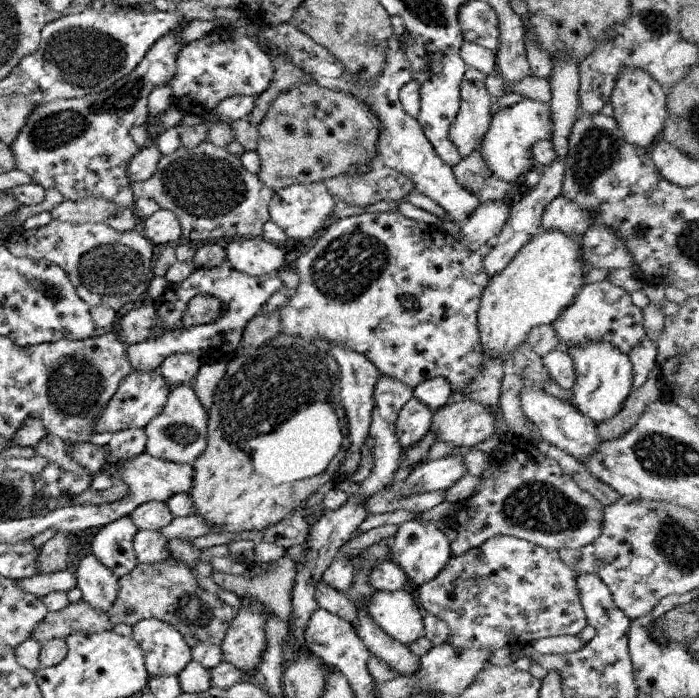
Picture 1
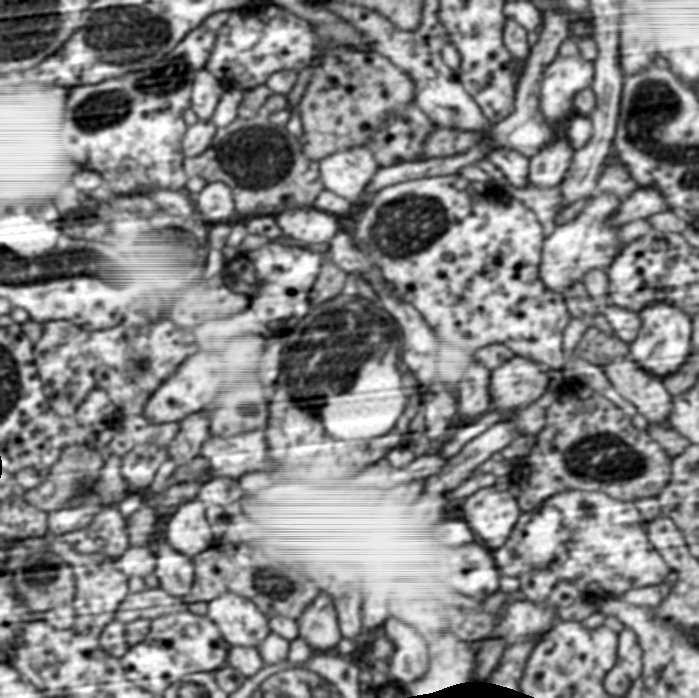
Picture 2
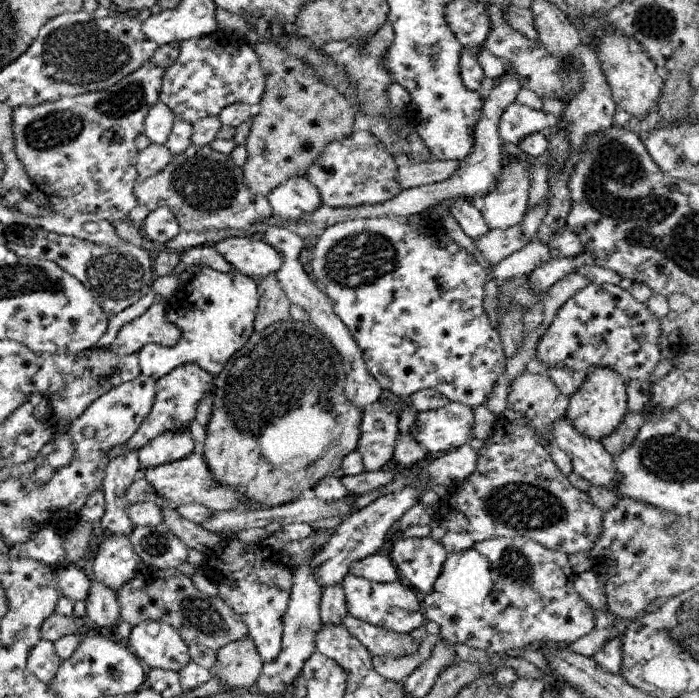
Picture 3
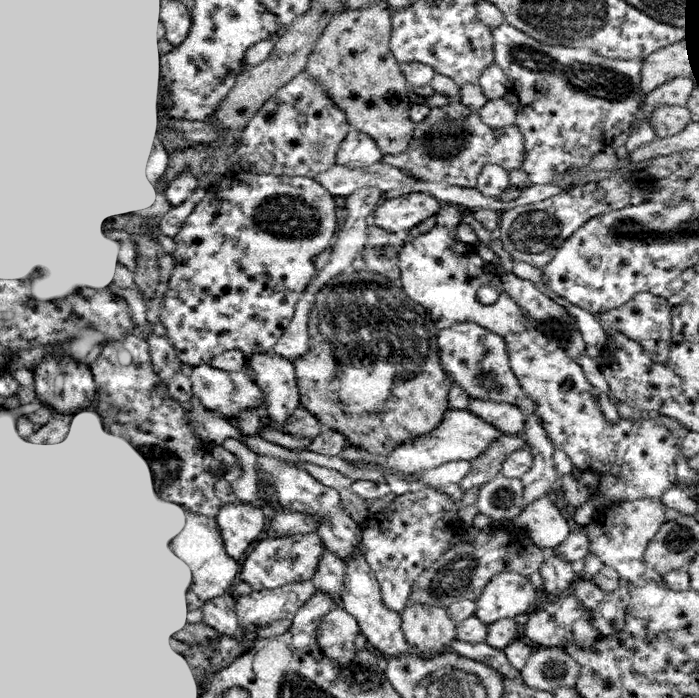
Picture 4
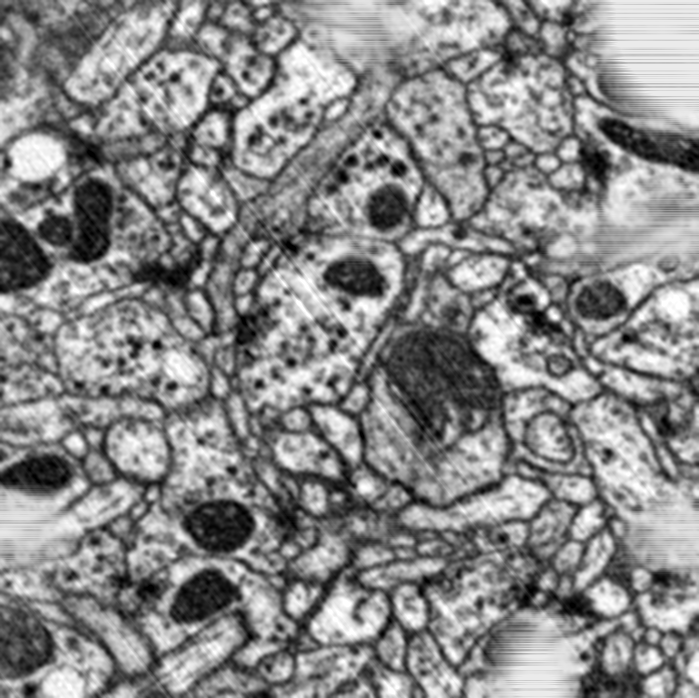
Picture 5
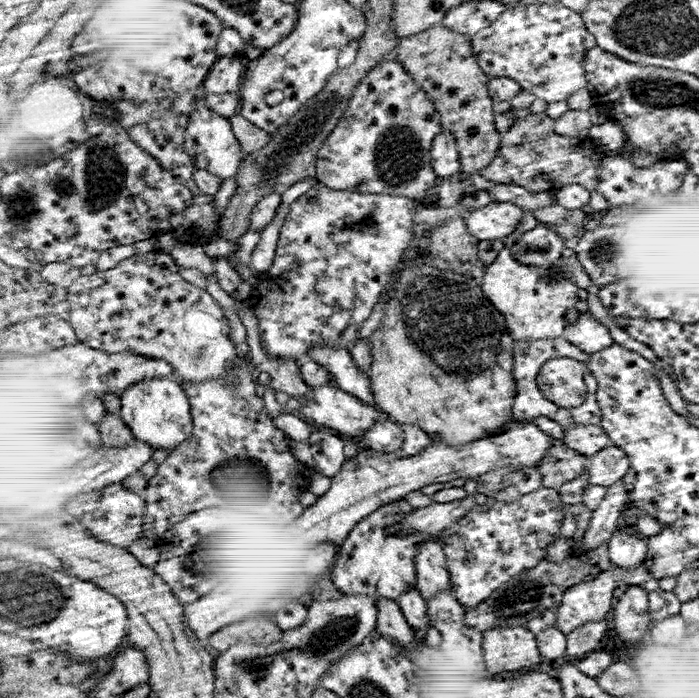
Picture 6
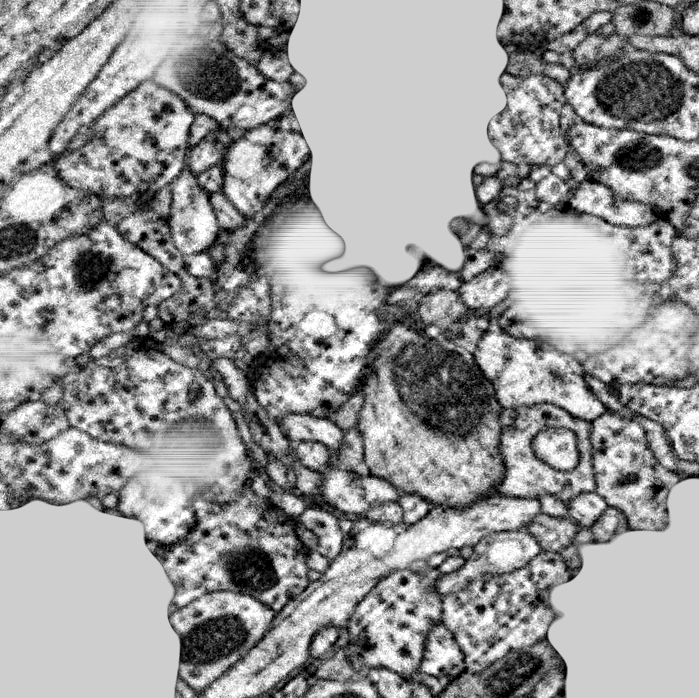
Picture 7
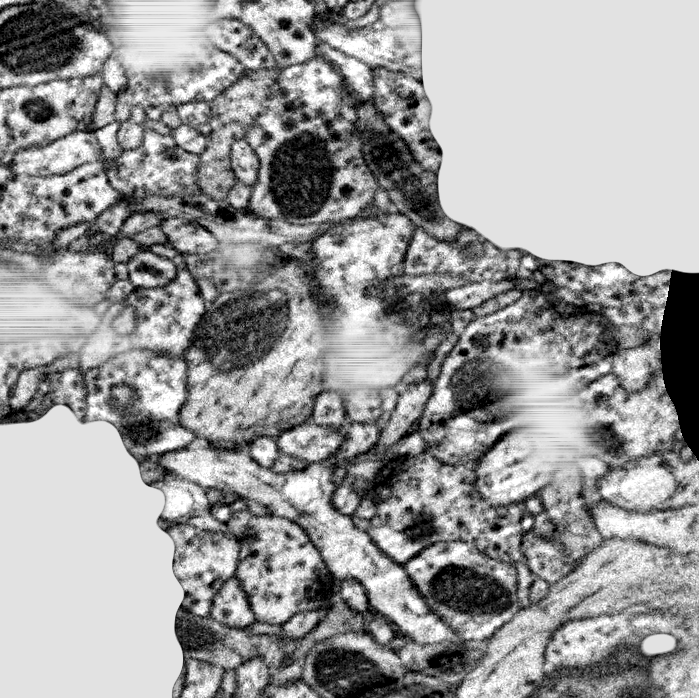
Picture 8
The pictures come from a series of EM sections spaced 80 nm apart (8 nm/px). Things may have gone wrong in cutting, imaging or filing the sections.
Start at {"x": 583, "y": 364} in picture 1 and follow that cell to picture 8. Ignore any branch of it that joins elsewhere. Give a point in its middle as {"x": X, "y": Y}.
{"x": 518, "y": 468}

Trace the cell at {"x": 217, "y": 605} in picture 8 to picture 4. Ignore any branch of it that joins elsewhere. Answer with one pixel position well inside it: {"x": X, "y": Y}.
{"x": 297, "y": 491}

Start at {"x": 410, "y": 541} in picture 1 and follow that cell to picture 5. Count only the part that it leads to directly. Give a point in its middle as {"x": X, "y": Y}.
{"x": 301, "y": 599}

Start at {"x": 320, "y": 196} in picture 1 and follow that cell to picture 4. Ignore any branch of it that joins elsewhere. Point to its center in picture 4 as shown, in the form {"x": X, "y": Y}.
{"x": 357, "y": 151}

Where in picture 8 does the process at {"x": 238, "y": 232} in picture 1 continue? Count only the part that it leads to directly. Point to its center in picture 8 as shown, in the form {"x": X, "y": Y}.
{"x": 158, "y": 167}

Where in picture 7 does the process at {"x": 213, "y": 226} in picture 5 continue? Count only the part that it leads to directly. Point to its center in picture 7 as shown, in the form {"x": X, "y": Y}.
{"x": 193, "y": 224}

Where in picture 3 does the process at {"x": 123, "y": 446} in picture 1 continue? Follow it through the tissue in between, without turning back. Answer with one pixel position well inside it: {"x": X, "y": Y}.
{"x": 120, "y": 472}

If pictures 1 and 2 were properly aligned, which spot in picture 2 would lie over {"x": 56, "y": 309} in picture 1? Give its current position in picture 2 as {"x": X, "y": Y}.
{"x": 114, "y": 290}

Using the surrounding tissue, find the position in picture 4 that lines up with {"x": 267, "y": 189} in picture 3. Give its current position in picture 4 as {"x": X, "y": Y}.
{"x": 384, "y": 146}

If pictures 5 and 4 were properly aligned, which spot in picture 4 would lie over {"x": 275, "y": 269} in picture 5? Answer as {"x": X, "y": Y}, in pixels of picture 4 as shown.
{"x": 204, "y": 213}

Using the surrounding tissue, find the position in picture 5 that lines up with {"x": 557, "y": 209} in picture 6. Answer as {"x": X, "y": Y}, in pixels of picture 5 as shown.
{"x": 546, "y": 262}

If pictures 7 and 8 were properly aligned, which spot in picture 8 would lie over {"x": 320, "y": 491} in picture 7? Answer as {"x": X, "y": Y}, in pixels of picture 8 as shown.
{"x": 359, "y": 440}

